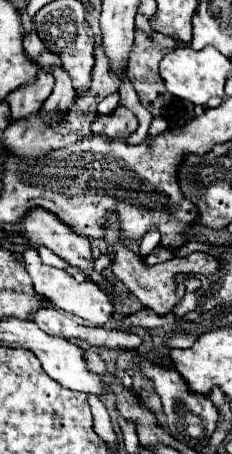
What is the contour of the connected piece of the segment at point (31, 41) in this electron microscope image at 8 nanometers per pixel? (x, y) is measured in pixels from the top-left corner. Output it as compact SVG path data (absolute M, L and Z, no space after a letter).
M33 29L25 39L23 39L23 47L25 47L25 55L31 59L31 61L35 61L35 57L40 57L41 53L46 51L46 47L39 39L37 35L36 29Z

